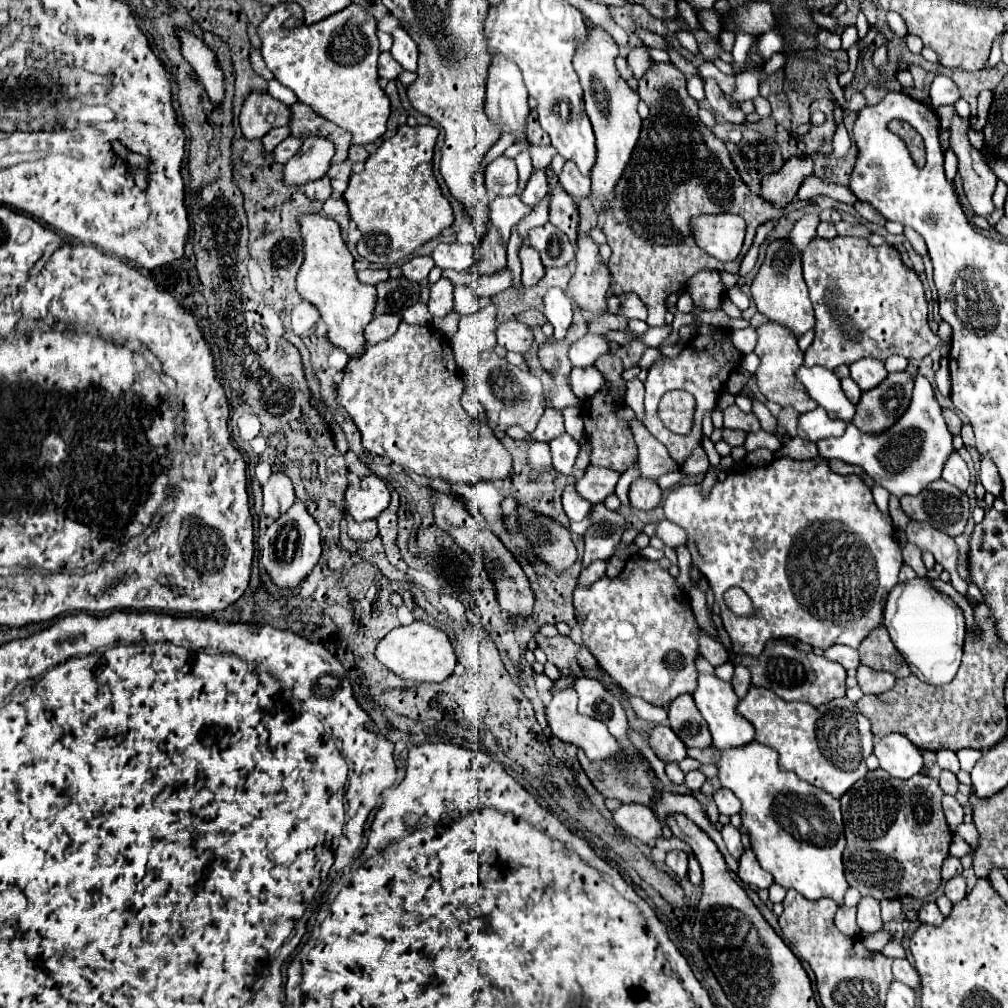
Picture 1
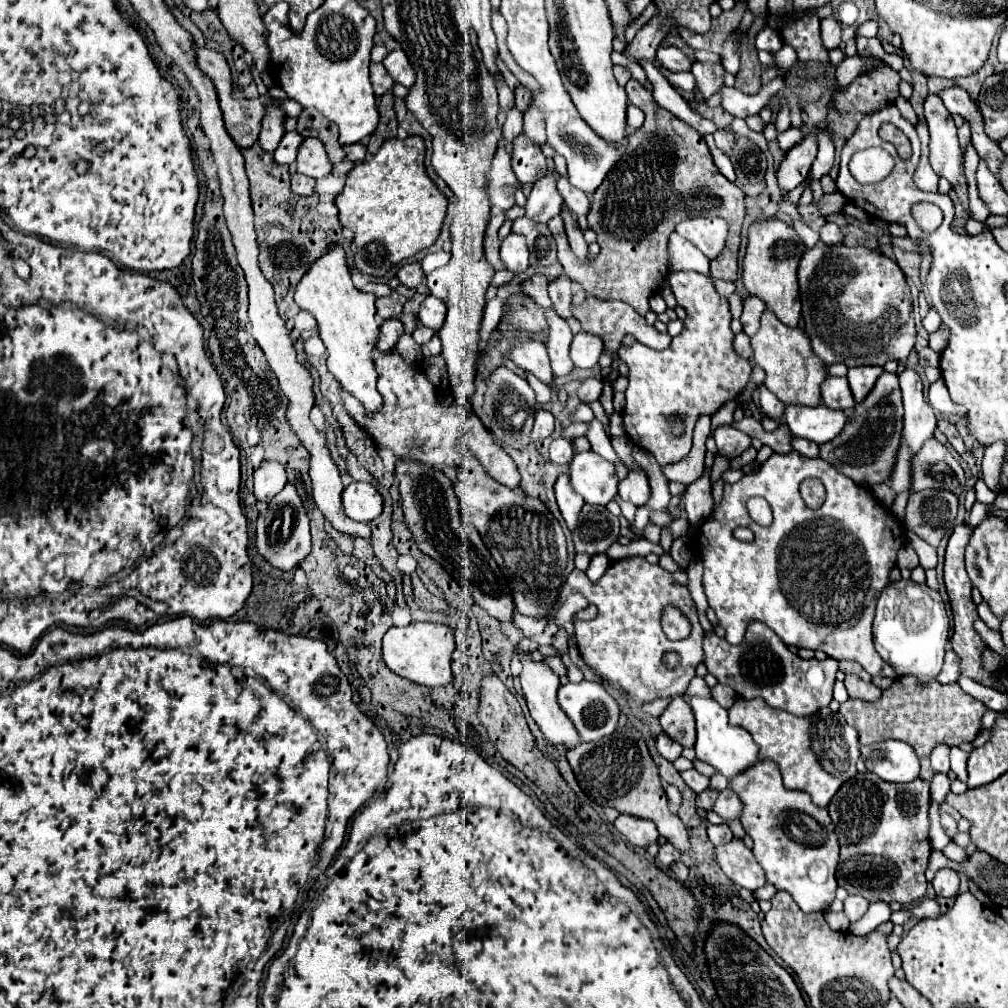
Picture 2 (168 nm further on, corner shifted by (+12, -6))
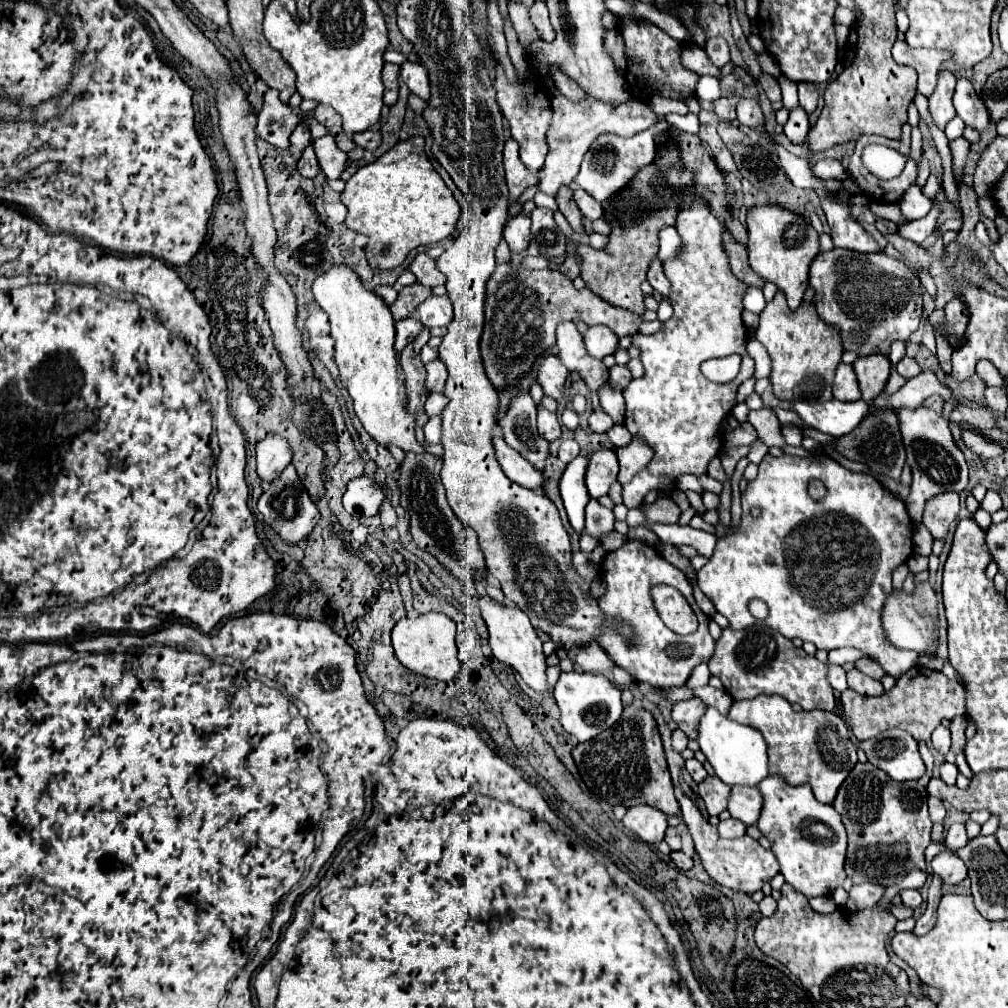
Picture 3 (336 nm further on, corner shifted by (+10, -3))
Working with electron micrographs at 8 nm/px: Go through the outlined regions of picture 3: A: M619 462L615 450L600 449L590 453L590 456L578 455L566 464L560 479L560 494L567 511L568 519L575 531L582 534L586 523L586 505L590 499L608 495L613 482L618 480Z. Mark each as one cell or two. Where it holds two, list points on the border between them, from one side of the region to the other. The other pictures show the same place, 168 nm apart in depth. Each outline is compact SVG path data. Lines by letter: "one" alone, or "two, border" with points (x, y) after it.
A: two, border (588, 457), (584, 484), (592, 498)

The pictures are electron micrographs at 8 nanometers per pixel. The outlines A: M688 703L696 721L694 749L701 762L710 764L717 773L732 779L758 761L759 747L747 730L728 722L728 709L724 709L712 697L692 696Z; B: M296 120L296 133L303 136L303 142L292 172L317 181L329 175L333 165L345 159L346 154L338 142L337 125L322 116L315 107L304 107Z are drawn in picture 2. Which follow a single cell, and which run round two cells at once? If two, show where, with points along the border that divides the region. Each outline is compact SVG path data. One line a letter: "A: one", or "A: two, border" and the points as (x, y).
A: one
B: two, border (303, 139), (307, 136), (314, 136), (319, 139), (332, 165)

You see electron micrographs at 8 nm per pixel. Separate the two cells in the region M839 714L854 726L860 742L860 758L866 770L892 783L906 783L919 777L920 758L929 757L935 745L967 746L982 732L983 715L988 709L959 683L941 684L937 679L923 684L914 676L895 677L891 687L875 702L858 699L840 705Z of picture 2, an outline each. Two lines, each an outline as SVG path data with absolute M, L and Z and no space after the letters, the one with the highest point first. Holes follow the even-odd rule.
M911 675L895 677L892 686L883 690L882 696L875 702L850 699L840 706L839 714L843 716L846 724L855 727L860 745L884 742L884 740L900 740L900 742L911 745L918 758L929 757L935 749L935 745L938 744L945 744L950 747L971 744L977 738L977 734L982 732L981 718L988 709L985 703L965 692L959 683L941 684L935 679L923 684Z
M884 740L860 745L860 758L866 770L892 783L906 783L919 777L920 758L911 745L900 740Z

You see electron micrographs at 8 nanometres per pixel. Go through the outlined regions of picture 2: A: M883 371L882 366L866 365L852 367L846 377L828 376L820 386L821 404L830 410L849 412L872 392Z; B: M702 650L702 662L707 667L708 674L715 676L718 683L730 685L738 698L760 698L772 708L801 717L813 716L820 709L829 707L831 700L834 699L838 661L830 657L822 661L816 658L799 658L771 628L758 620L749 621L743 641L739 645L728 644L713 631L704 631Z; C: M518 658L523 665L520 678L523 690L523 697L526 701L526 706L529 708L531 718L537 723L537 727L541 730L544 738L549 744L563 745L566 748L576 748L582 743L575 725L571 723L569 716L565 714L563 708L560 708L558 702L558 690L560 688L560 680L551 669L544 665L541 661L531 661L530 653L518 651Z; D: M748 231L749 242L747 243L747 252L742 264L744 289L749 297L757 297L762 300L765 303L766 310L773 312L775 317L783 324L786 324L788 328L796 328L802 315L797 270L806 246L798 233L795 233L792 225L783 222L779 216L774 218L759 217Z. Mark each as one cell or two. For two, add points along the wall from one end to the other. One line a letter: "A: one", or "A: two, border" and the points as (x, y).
A: two, border (846, 376), (850, 390), (855, 403)
B: one
C: one
D: one

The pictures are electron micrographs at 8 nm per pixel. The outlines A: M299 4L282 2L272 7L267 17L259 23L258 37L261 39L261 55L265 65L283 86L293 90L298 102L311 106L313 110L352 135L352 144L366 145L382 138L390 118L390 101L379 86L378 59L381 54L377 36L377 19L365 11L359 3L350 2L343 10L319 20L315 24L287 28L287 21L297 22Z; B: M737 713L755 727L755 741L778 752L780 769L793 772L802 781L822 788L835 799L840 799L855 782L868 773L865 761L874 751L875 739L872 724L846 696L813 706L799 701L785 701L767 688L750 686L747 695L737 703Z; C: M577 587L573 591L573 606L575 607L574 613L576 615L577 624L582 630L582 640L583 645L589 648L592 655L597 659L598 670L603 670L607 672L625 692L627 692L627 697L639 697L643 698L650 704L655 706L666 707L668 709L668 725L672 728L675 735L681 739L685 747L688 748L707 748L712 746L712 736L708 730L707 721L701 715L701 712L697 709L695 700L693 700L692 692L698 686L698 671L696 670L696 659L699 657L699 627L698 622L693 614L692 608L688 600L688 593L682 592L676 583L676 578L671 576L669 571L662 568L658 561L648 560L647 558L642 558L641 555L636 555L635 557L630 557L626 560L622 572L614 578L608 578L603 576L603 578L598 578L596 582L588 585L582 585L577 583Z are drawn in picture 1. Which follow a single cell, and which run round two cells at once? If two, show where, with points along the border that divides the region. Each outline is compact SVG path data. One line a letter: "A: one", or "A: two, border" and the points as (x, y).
A: one
B: one
C: two, border (691, 694), (683, 693), (677, 696), (667, 707)

